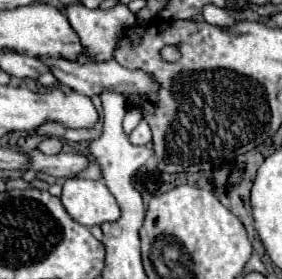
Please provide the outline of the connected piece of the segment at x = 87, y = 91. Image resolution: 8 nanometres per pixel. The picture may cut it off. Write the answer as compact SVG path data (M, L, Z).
M43 59L45 65L51 69L51 73L57 77L59 83L67 85L69 89L77 91L77 93L83 93L87 97L93 97L93 95L101 95L103 91L115 91L115 93L121 93L125 99L129 99L131 95L153 95L157 93L157 81L153 79L153 75L145 73L145 71L133 71L133 69L125 69L121 67L115 59L109 59L109 61L67 61L67 59Z

